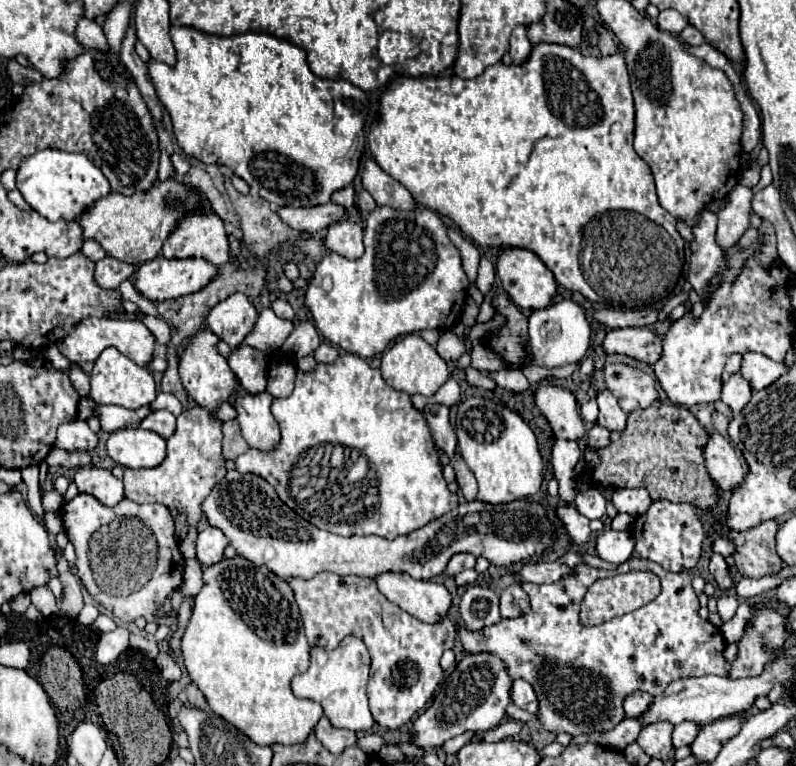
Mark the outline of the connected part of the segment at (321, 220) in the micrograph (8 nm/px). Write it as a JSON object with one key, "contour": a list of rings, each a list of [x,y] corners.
{"contour":[[[326,203],[326,205],[316,205],[316,207],[278,207],[276,213],[288,227],[300,233],[314,235],[330,227],[338,219],[342,219],[346,209],[334,203]]]}

